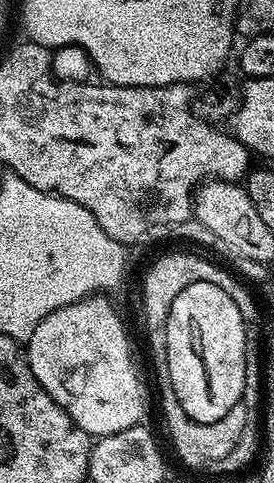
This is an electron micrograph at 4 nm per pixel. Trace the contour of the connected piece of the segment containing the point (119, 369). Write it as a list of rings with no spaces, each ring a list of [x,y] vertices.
[[[105,297],[80,299],[55,313],[47,313],[35,333],[27,341],[29,368],[35,373],[35,381],[60,405],[65,412],[90,437],[119,433],[128,427],[138,426],[145,415],[145,391],[133,364],[133,351],[129,348],[129,335],[125,323]]]

